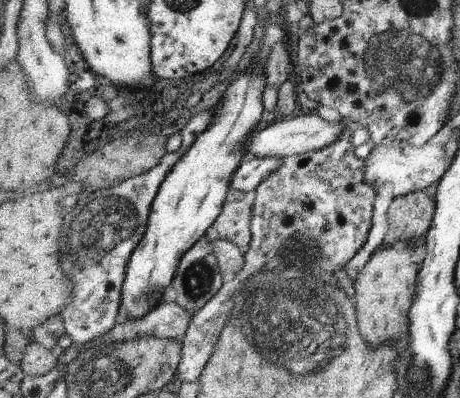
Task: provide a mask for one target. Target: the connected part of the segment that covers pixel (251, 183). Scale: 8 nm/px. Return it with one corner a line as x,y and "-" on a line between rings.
275,156
273,158
249,158
244,161
231,180
230,198
235,194
235,191
246,192
250,195
279,166
281,166
281,157
275,158

